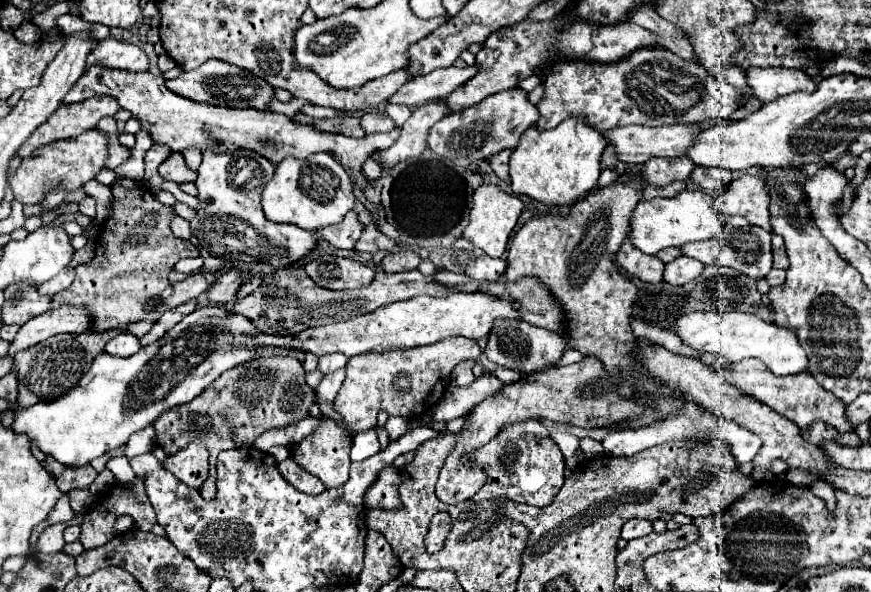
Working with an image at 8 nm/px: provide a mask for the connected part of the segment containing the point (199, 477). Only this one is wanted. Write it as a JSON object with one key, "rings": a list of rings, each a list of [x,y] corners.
{"rings":[[[189,444],[165,460],[165,468],[185,484],[199,488],[207,476],[209,452],[203,444]]]}

